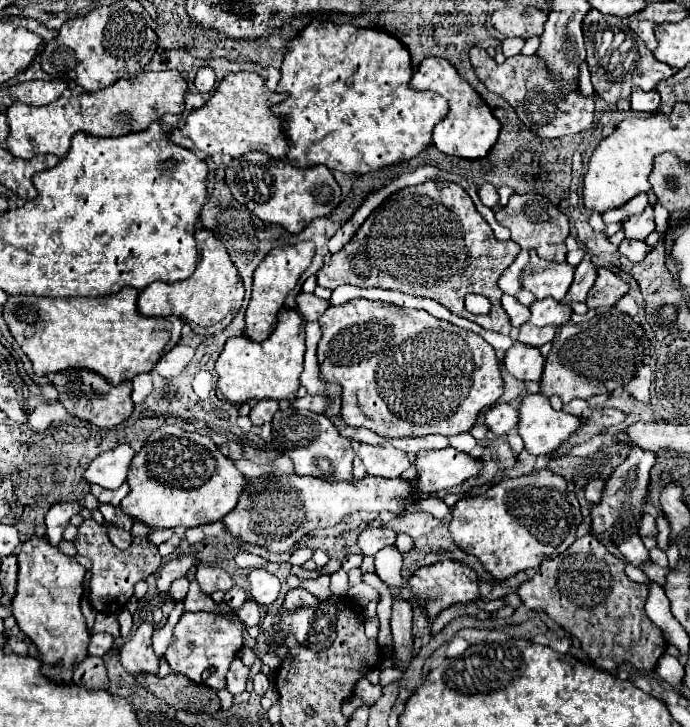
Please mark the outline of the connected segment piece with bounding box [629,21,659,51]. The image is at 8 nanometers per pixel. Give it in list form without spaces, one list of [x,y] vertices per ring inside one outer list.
[[[631,21],[629,27],[645,41],[645,45],[647,45],[649,51],[657,49],[659,41],[655,39],[655,23],[651,23],[651,21]]]

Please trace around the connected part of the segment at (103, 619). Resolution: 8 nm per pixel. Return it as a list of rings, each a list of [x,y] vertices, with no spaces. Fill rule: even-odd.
[[[97,613],[97,619],[95,619],[91,633],[103,633],[103,631],[111,633],[113,637],[119,637],[119,623],[113,613]]]

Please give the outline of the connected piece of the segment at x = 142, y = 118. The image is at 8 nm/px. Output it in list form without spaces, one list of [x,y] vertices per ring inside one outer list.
[[[169,69],[145,71],[137,77],[119,79],[97,93],[83,93],[69,99],[59,97],[45,107],[13,103],[7,109],[7,123],[11,133],[5,141],[5,147],[19,159],[33,159],[39,153],[53,153],[61,159],[69,151],[71,137],[79,131],[93,137],[121,137],[127,133],[145,131],[149,123],[161,119],[165,113],[183,113],[185,91],[187,81],[177,69]]]

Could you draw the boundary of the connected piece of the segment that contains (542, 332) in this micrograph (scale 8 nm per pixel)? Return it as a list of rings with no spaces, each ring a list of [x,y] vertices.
[[[537,299],[531,307],[531,319],[519,329],[519,341],[541,347],[555,337],[559,325],[567,323],[573,309],[555,299]]]

